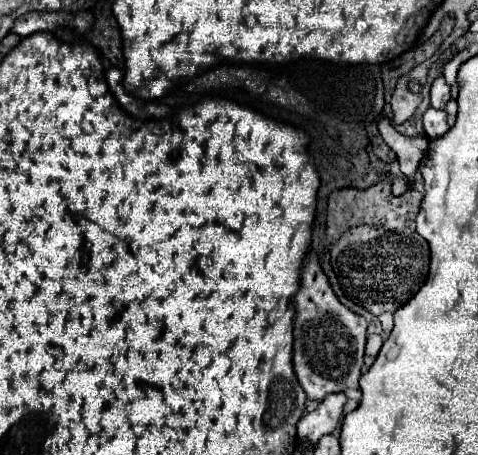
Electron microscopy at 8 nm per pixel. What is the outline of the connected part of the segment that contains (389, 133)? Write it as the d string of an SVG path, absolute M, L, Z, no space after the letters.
M379 119L379 133L383 141L395 151L397 161L401 165L401 171L405 177L413 177L415 171L419 169L419 161L425 157L427 151L427 137L417 135L417 137L405 137L395 127L389 123L389 119Z

